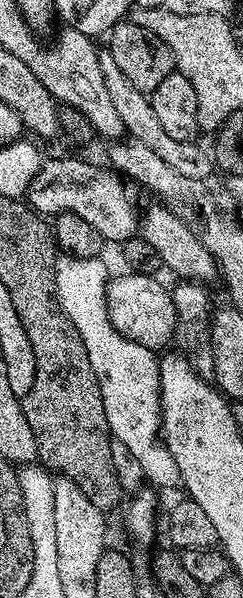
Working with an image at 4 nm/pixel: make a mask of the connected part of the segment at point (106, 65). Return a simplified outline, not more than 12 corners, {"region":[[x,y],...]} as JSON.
{"region":[[108,49],[100,73],[129,138],[184,177],[209,180],[211,152],[175,141]]}

